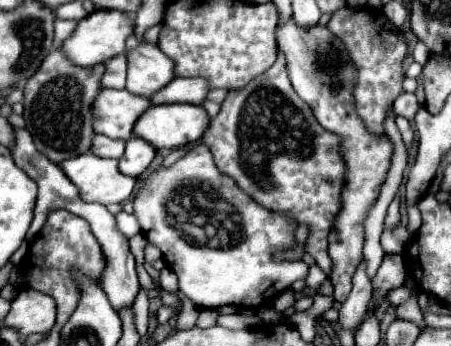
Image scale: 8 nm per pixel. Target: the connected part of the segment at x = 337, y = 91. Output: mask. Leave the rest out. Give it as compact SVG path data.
M289 20L287 24L277 26L275 36L277 36L277 48L283 50L287 56L287 70L295 92L309 104L317 122L327 132L333 132L341 138L339 152L347 166L347 176L341 188L343 206L337 218L333 220L329 232L329 258L333 262L329 280L335 286L333 298L337 302L345 302L345 298L351 292L351 276L363 258L361 256L363 242L365 242L363 220L367 216L369 206L375 202L379 194L379 186L389 170L393 144L389 142L387 136L375 138L375 134L369 134L363 120L357 116L353 106L353 96L351 96L355 86L355 76L357 76L357 72L353 70L355 66L349 62L345 46L337 42L337 38L333 38L325 26L313 26L311 30L303 30L293 20Z

